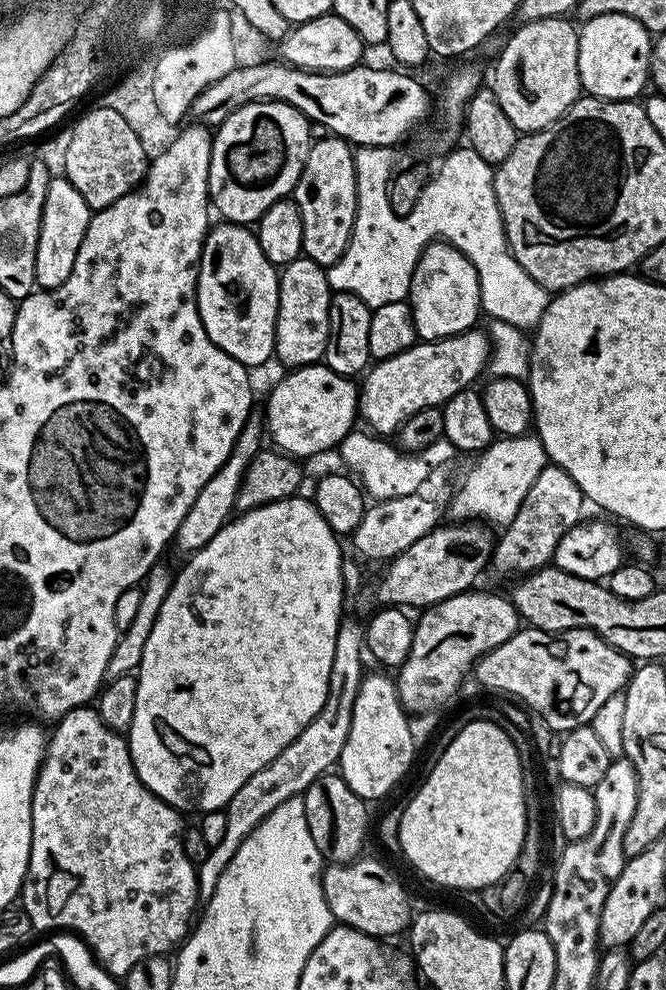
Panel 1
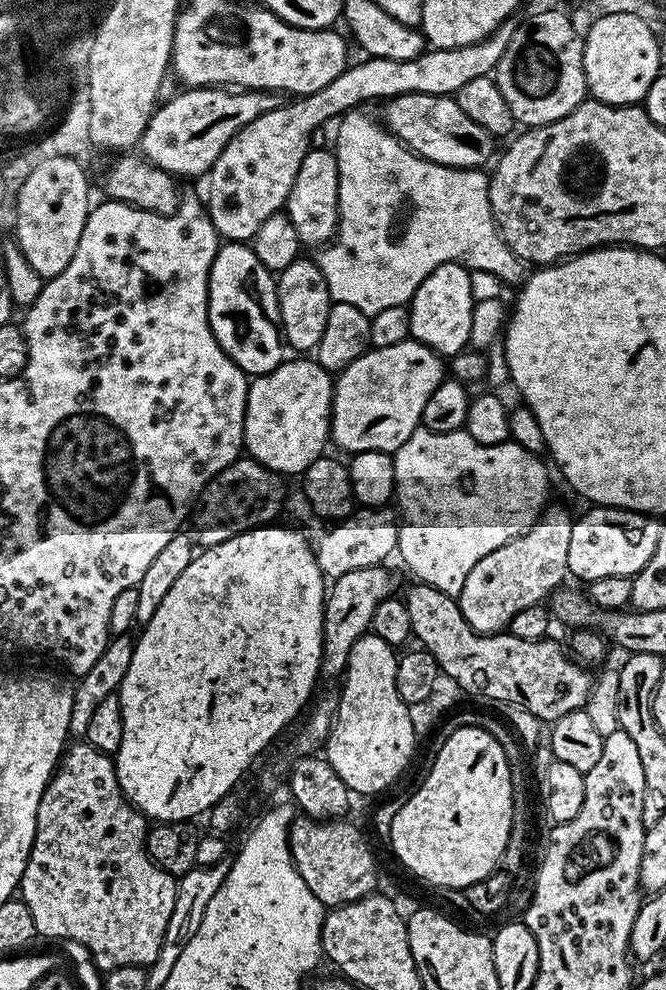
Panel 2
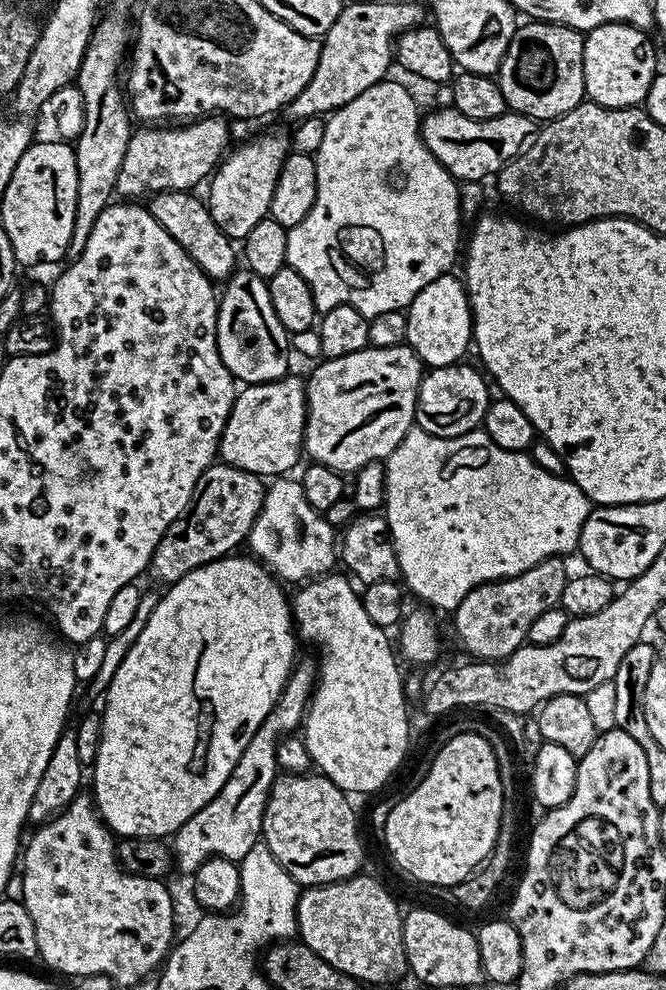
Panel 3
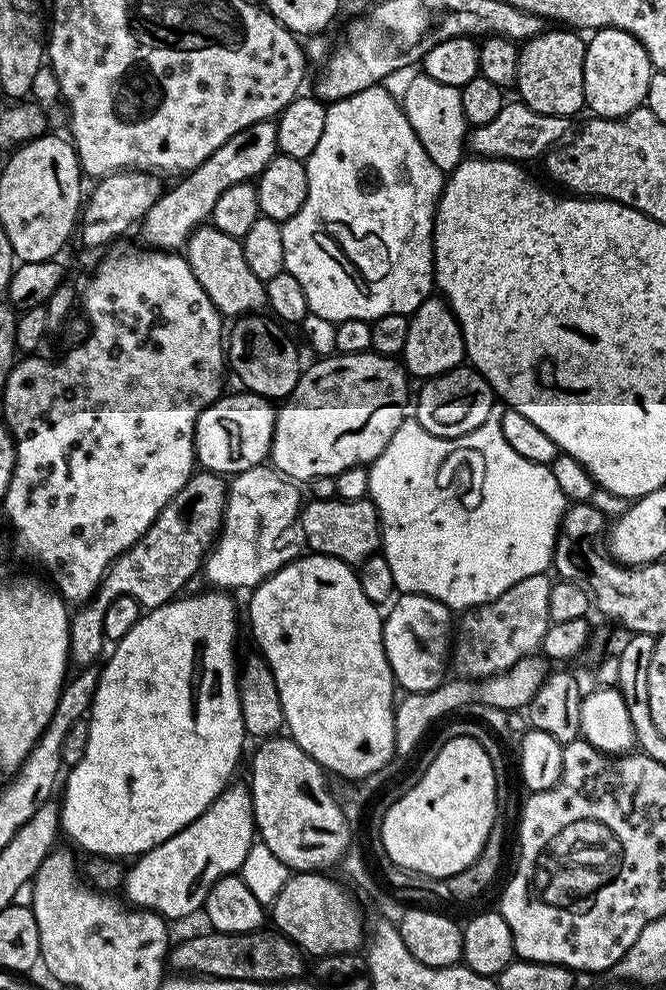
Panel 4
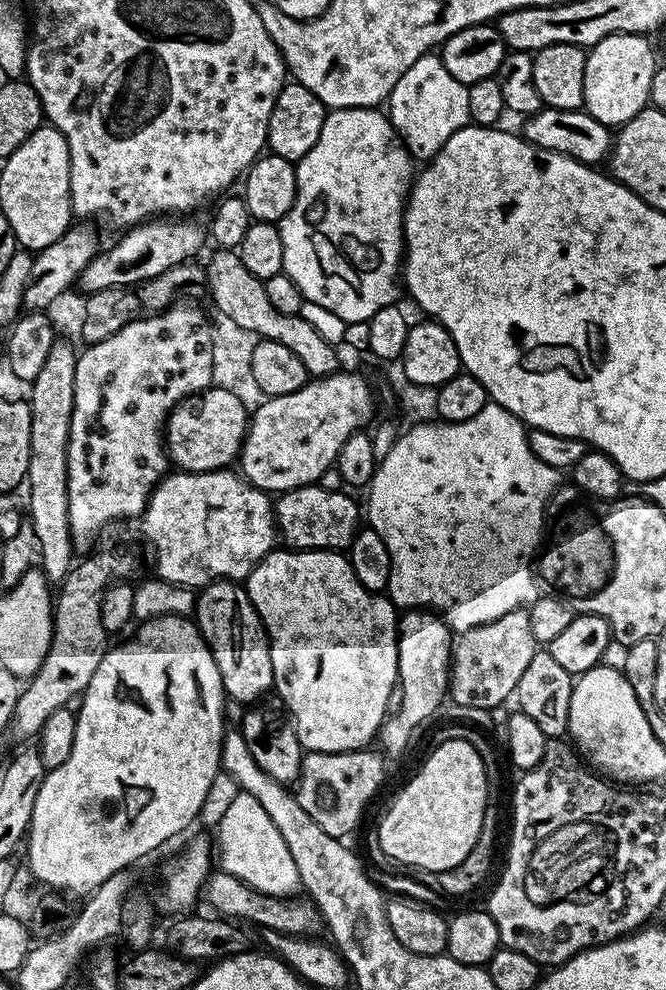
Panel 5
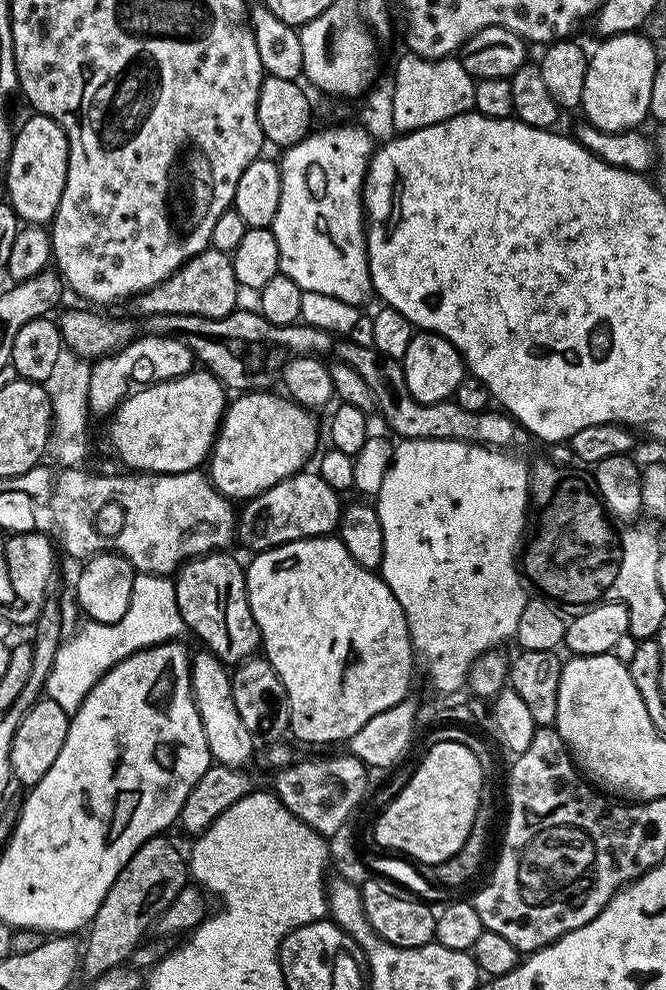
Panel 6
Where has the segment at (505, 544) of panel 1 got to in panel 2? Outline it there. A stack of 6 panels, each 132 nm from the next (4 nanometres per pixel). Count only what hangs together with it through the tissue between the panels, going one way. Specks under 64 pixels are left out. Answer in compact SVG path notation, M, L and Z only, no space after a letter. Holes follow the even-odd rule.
M548 506L540 519L521 536L515 536L506 546L492 548L486 558L479 560L466 574L458 597L460 613L475 632L495 634L511 625L514 614L522 614L535 604L544 604L557 588L569 579L570 530L573 513L564 508Z

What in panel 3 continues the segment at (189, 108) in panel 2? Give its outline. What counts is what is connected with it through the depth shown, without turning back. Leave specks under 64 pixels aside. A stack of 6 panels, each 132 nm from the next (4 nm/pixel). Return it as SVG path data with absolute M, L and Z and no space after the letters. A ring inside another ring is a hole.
M213 114L183 126L144 126L141 132L133 131L126 158L122 158L122 170L118 170L117 193L124 198L147 197L158 192L187 192L195 189L195 184L203 185L229 147L227 123L223 115Z

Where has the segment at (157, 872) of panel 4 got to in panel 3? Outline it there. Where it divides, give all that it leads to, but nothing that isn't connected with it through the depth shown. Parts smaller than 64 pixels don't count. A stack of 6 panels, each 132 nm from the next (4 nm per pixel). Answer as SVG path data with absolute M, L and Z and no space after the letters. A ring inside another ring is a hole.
M299 674L289 679L284 689L280 691L276 705L270 710L270 714L266 714L262 726L258 726L246 750L242 750L242 758L238 758L226 786L222 786L222 790L209 804L202 806L198 814L194 814L176 831L174 860L179 867L181 864L188 874L195 873L199 864L206 862L212 856L221 856L239 862L258 843L264 807L267 806L268 798L272 794L272 786L278 779L276 759L280 741L293 735L303 725L313 691L314 684L311 679L308 681Z

